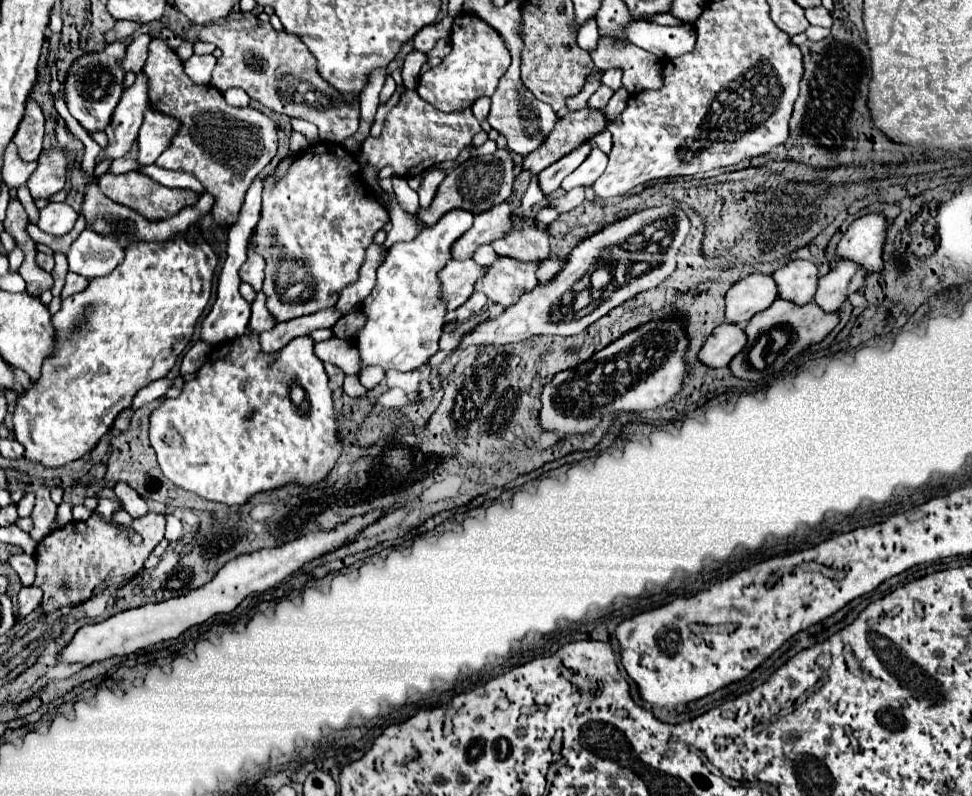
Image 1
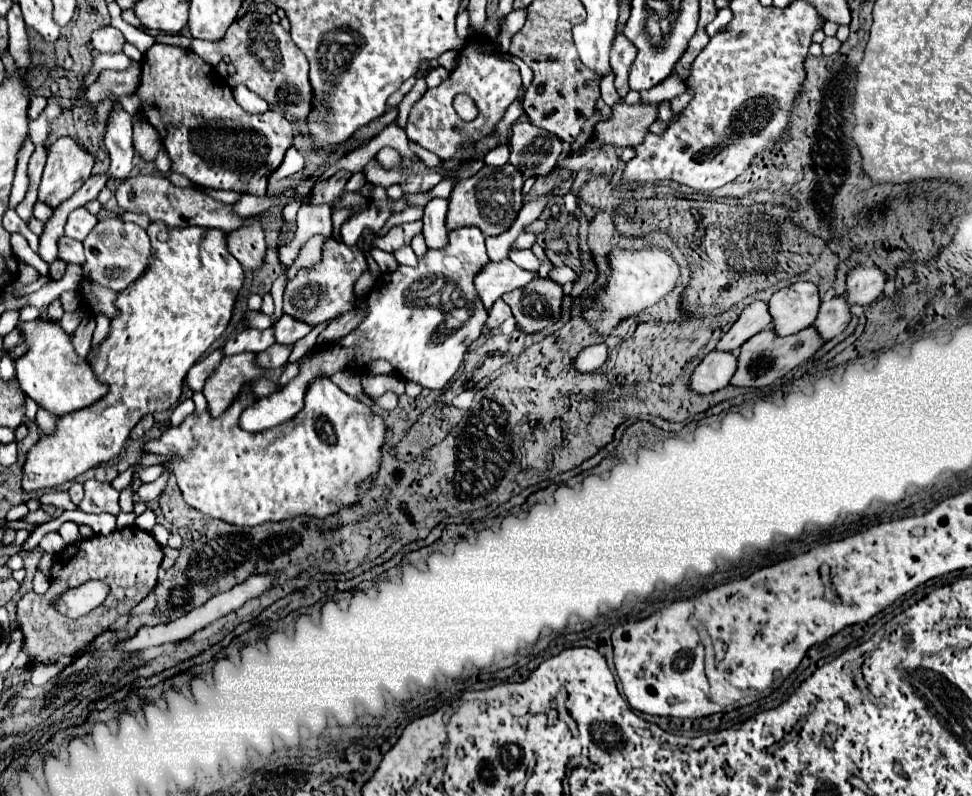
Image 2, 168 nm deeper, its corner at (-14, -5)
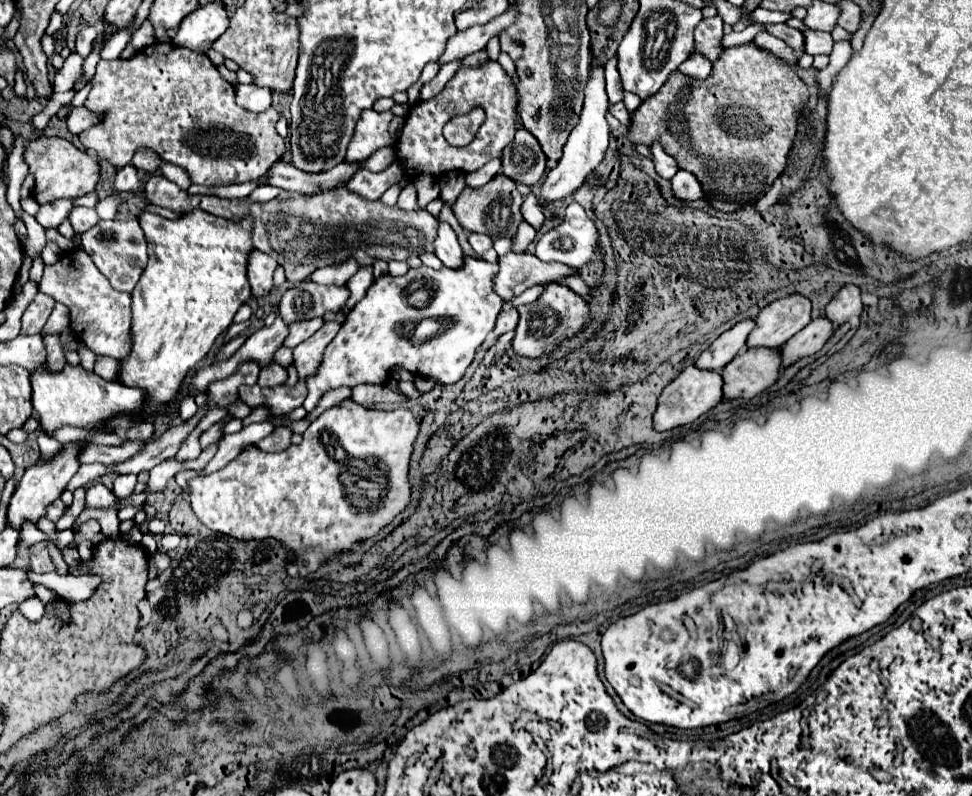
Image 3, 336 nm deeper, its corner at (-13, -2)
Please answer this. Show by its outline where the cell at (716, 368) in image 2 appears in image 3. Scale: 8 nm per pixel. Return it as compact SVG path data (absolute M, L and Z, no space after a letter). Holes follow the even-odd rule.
M697 365L685 367L661 393L657 411L653 415L653 427L657 431L667 431L677 425L685 425L695 421L699 415L715 407L723 399L723 377L717 371L699 369Z

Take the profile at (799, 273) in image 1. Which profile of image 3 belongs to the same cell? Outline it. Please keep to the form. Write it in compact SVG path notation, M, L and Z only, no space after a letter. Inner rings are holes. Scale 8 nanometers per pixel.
M793 293L779 297L761 309L755 329L749 333L749 347L783 347L797 331L811 321L811 301Z

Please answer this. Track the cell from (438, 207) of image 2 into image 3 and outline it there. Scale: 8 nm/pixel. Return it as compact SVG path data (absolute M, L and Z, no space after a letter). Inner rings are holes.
M441 219L437 225L437 235L433 239L433 247L435 247L435 255L443 261L443 265L453 267L453 269L463 265L463 251L457 241L457 235L451 229L451 225Z

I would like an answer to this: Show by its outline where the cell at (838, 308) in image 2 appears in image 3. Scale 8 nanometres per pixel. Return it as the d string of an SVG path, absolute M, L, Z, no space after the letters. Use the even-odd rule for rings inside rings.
M825 315L813 319L807 327L803 327L799 333L795 333L795 337L791 337L791 341L787 341L787 345L781 347L783 367L795 363L801 357L817 353L827 343L827 339L833 335L833 331L835 331L835 327Z

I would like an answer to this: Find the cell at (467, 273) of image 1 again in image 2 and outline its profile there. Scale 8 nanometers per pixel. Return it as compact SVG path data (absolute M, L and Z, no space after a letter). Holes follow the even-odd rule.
M506 258L496 264L494 262L486 264L486 268L476 276L474 282L484 306L492 308L494 302L500 300L506 292L524 288L534 276L536 276L534 272L528 272Z

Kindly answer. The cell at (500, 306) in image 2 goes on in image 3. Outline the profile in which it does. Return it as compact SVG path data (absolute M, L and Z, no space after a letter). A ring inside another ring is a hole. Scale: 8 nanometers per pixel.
M503 309L503 311L499 313L497 323L495 323L495 329L493 329L495 337L499 337L501 333L505 333L505 331L509 331L509 329L515 329L517 319L519 319L519 313L517 313L515 309Z

